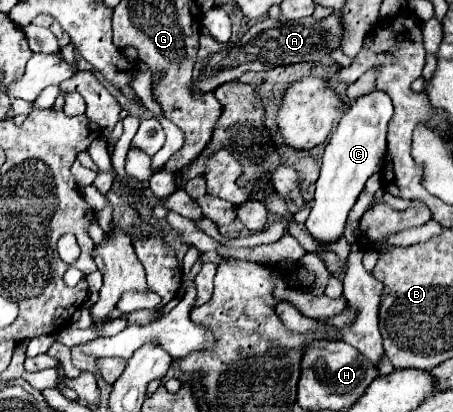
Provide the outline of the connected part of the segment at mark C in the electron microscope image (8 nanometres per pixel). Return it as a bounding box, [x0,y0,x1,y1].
[304,90,392,244]

